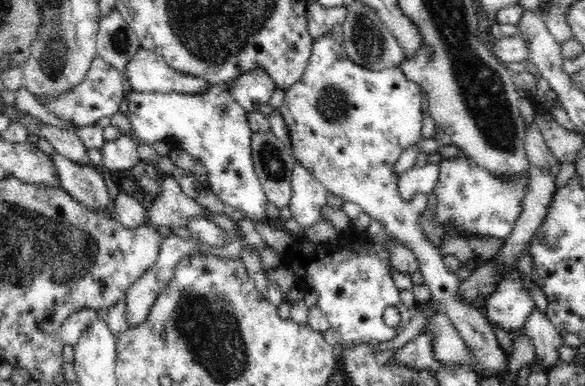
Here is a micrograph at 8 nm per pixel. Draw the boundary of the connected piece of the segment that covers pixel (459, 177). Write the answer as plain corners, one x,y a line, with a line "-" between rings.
467,156
464,159
444,159
438,167
440,173
433,191
437,205
431,220
441,227
439,233
443,233
443,236
477,234
506,240
521,213
521,205
530,181
527,171
521,175
513,175
511,179
496,177

